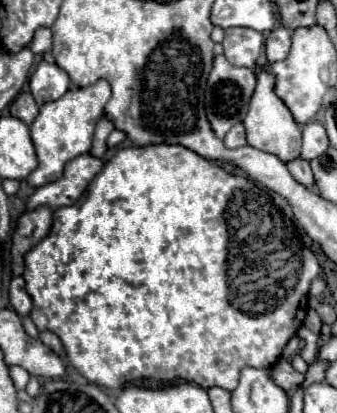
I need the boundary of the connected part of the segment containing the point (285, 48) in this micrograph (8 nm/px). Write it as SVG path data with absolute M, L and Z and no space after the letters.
M277 27L273 29L267 39L265 39L265 51L267 51L267 61L283 61L291 49L291 31L287 27Z

